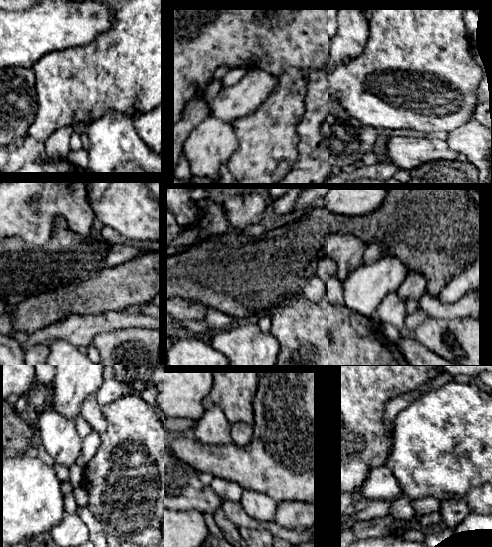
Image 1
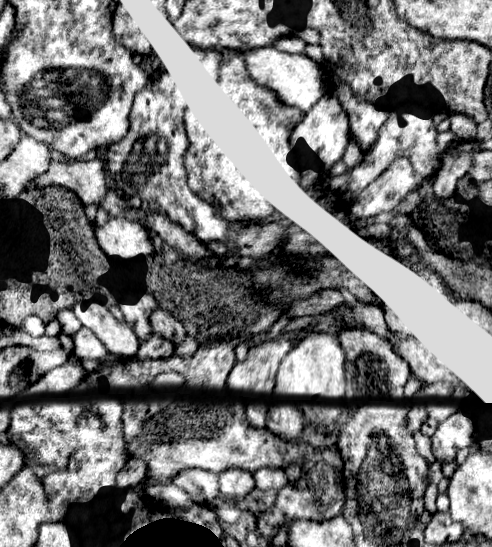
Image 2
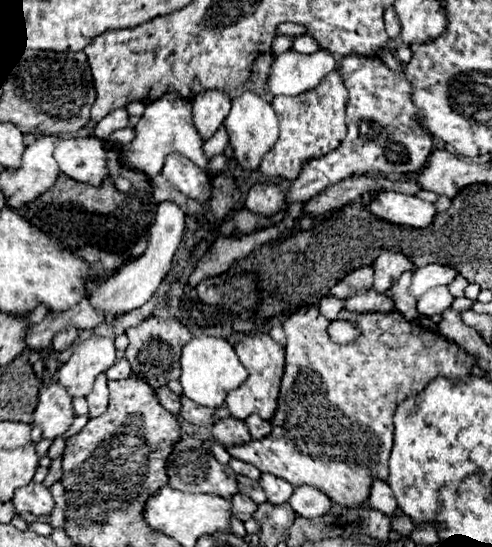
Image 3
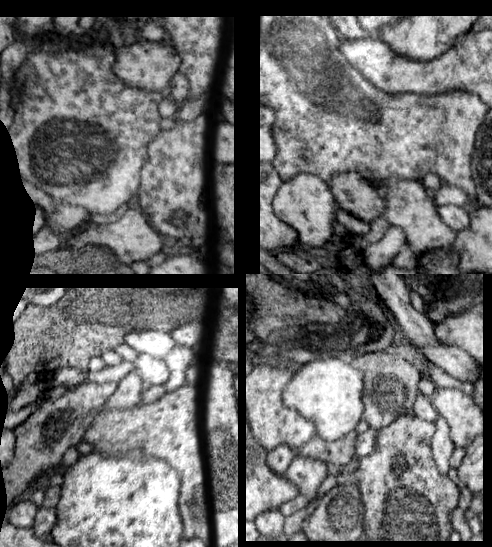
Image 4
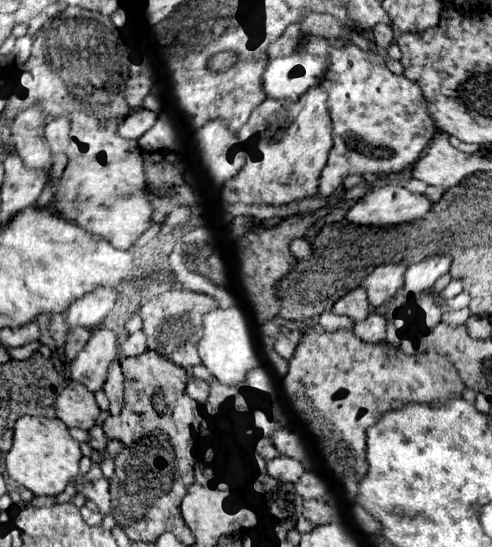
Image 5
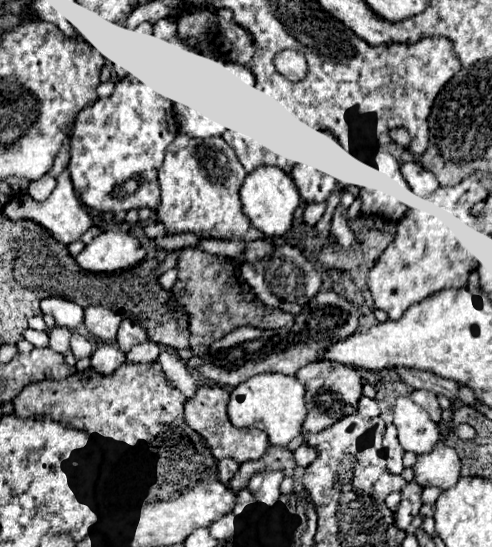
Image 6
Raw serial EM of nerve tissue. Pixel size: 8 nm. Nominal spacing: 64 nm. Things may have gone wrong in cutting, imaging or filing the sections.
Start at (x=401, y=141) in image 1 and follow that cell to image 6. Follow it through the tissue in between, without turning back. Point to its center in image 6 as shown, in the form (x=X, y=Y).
(x=63, y=216)

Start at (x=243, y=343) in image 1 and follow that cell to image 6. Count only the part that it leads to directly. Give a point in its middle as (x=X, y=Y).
(x=205, y=414)

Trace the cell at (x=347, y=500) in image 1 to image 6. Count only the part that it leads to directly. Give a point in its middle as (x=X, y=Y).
(x=199, y=543)

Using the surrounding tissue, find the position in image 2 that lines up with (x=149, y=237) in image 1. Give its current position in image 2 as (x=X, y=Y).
(x=371, y=218)

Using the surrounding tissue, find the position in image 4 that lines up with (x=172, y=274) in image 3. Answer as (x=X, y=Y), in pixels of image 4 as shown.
(x=377, y=309)

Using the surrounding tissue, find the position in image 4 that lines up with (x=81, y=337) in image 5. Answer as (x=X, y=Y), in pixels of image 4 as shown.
(x=476, y=397)

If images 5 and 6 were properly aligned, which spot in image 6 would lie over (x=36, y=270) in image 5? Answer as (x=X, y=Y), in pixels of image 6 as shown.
(x=462, y=339)

